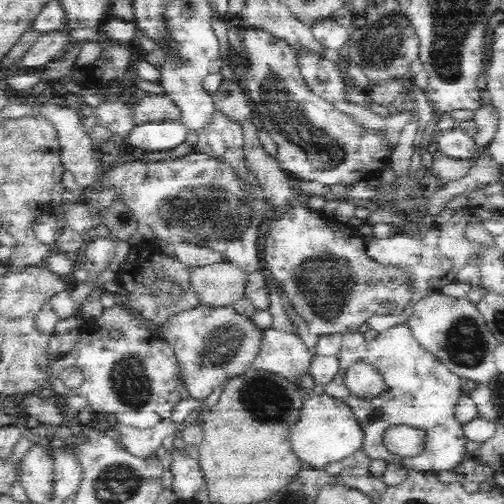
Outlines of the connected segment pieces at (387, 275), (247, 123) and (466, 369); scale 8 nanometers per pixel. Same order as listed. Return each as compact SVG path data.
M295 203L290 208L287 208L274 222L266 226L265 237L264 237L264 247L263 247L263 263L266 272L270 274L270 277L274 281L280 284L283 293L280 294L288 296L294 311L298 313L298 316L306 325L308 325L308 330L311 334L316 337L322 337L326 335L333 335L340 333L342 335L348 333L355 333L359 331L360 326L368 321L368 318L373 318L375 315L383 316L397 316L400 315L410 304L410 300L414 294L413 280L410 279L409 272L404 271L402 267L382 267L382 264L376 263L373 259L370 259L366 251L366 239L356 230L352 225L338 221L334 216L326 216L322 211L312 210L310 207L305 207L303 204Z
M253 118L244 120L242 130L244 133L243 153L245 163L252 170L256 182L260 185L260 190L264 198L269 198L273 203L274 210L286 206L290 202L292 187L288 184L287 175L274 156L270 156L260 144L259 128L252 123Z
M441 293L432 294L414 306L407 326L418 344L433 354L446 368L466 380L488 382L497 375L495 350L499 345L488 329L484 316L475 304L465 297L452 298Z

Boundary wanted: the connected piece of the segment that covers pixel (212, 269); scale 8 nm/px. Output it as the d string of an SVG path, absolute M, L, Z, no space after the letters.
M223 261L192 269L190 283L201 306L226 307L243 298L247 278L242 268Z

